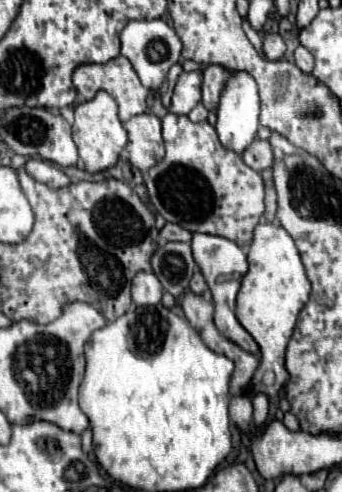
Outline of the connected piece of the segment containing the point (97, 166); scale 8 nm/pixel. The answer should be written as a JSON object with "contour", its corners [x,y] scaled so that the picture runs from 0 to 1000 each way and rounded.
{"contour":[[[289,183],[278,191],[278,199],[266,199],[266,203],[243,207],[243,211],[219,215],[213,285],[225,293],[231,317],[249,329],[249,346],[289,350],[289,346],[336,337],[354,305],[371,293],[371,264],[360,260],[360,248],[342,236],[342,211],[336,211],[336,203],[313,187]]]}

